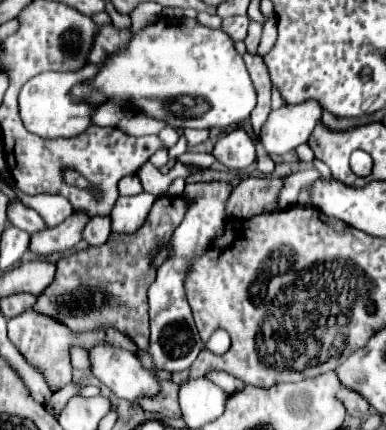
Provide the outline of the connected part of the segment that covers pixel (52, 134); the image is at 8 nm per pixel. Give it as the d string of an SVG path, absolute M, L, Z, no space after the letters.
M86 64L82 70L76 72L44 72L26 82L20 90L20 118L26 126L26 130L34 132L36 136L42 136L46 140L56 138L74 138L92 126L92 112L106 104L106 96L102 92L92 92L88 98L76 100L72 96L72 88L80 82L88 82L98 74L96 64Z

